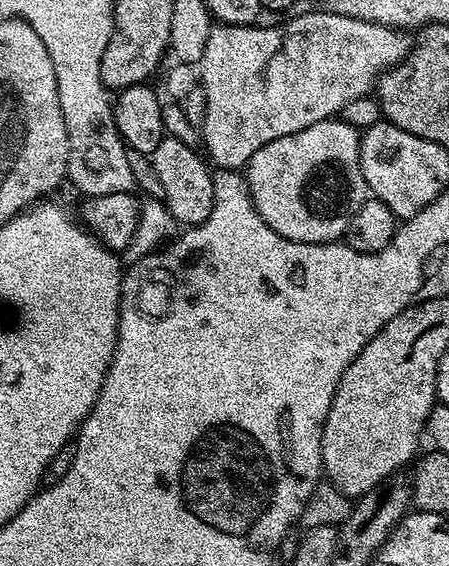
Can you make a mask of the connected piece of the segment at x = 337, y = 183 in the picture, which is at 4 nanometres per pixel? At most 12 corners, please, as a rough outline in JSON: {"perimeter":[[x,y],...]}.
{"perimeter":[[328,118],[243,170],[287,240],[344,239],[370,197],[362,131]]}

